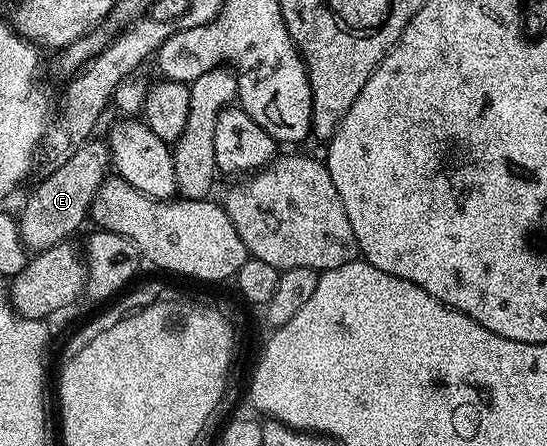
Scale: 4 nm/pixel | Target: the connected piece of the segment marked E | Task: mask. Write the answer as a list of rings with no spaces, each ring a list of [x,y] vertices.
[[[86,141],[68,159],[58,163],[57,168],[30,194],[22,212],[19,212],[19,231],[28,251],[38,252],[55,247],[70,239],[71,234],[83,222],[86,223],[92,200],[108,177],[111,166],[110,147],[104,141],[95,141]]]

